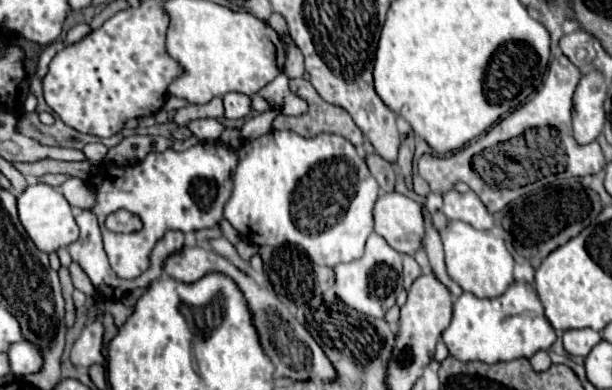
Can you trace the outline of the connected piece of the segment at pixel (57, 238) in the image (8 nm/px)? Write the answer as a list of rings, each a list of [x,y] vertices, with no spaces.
[[[48,183],[28,185],[18,195],[18,217],[20,217],[20,223],[26,229],[28,237],[34,241],[34,245],[40,251],[52,253],[58,247],[68,247],[70,243],[74,243],[74,239],[78,239],[78,225],[74,221],[72,207],[68,205],[66,197]]]

